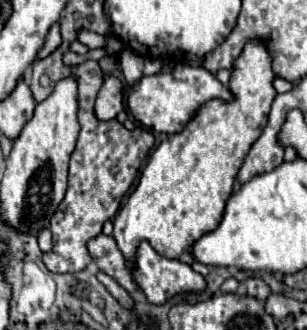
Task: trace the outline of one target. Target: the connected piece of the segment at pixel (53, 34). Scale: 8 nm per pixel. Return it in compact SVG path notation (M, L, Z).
M56 22L50 32L48 32L48 38L46 38L46 44L44 48L38 52L38 58L46 58L50 52L54 52L58 46L60 46L62 38L60 38L60 22Z

